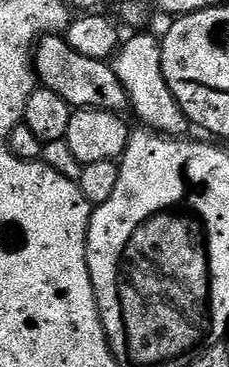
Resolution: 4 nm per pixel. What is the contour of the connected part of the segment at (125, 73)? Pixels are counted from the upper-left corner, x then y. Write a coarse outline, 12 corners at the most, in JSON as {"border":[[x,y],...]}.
{"border":[[156,34],[123,42],[112,66],[143,128],[191,134]]}

